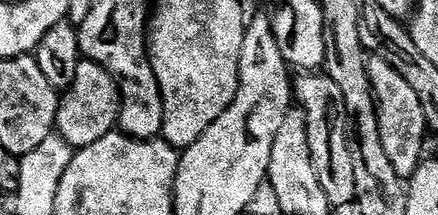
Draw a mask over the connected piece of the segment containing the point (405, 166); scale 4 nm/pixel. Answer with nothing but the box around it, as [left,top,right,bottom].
[366,55,422,178]

